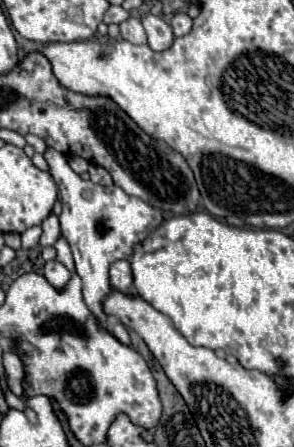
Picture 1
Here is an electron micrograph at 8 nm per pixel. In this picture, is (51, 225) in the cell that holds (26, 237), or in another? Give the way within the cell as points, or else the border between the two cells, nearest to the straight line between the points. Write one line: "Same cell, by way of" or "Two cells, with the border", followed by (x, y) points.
Two cells, with the border (39, 248), (40, 239), (42, 236), (42, 226)

